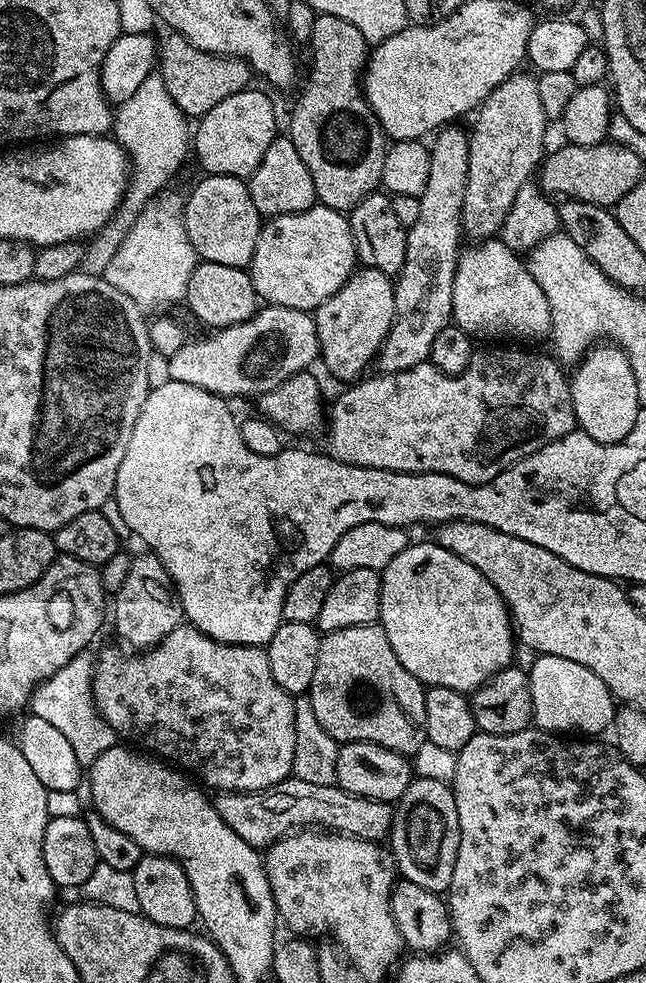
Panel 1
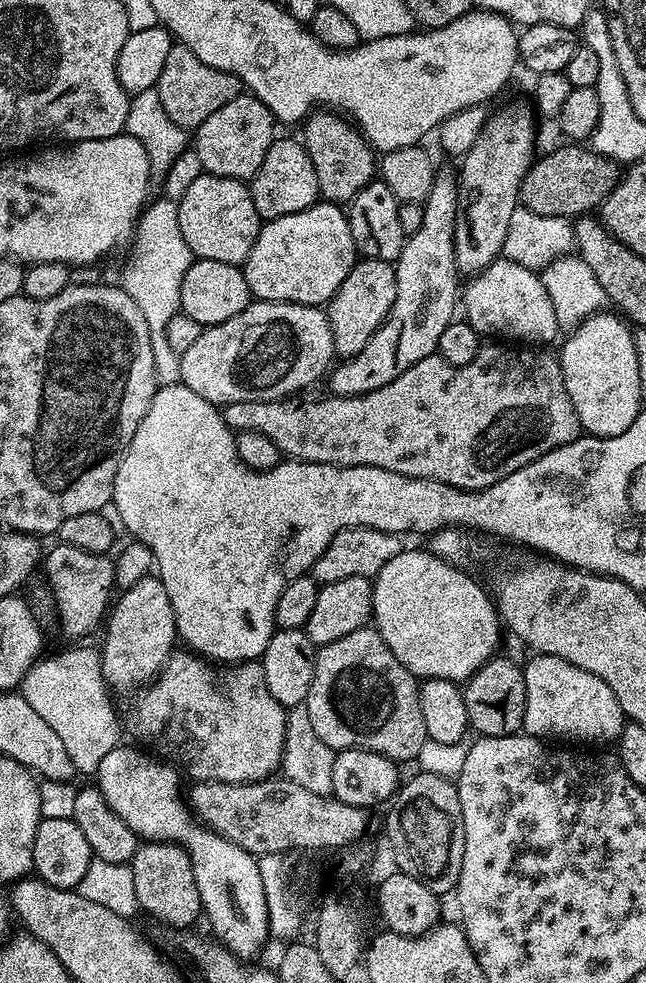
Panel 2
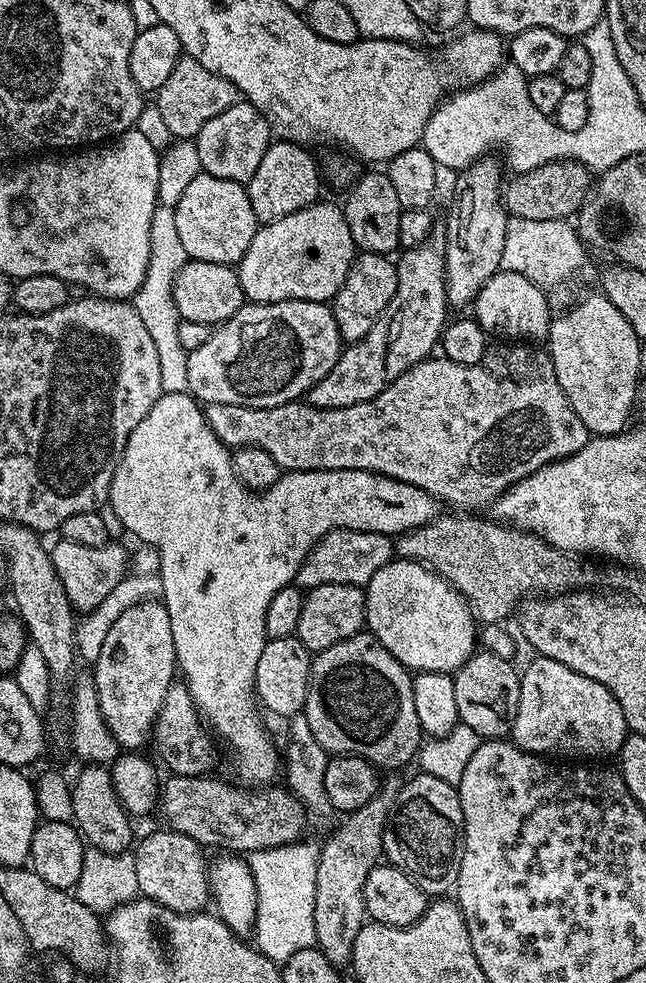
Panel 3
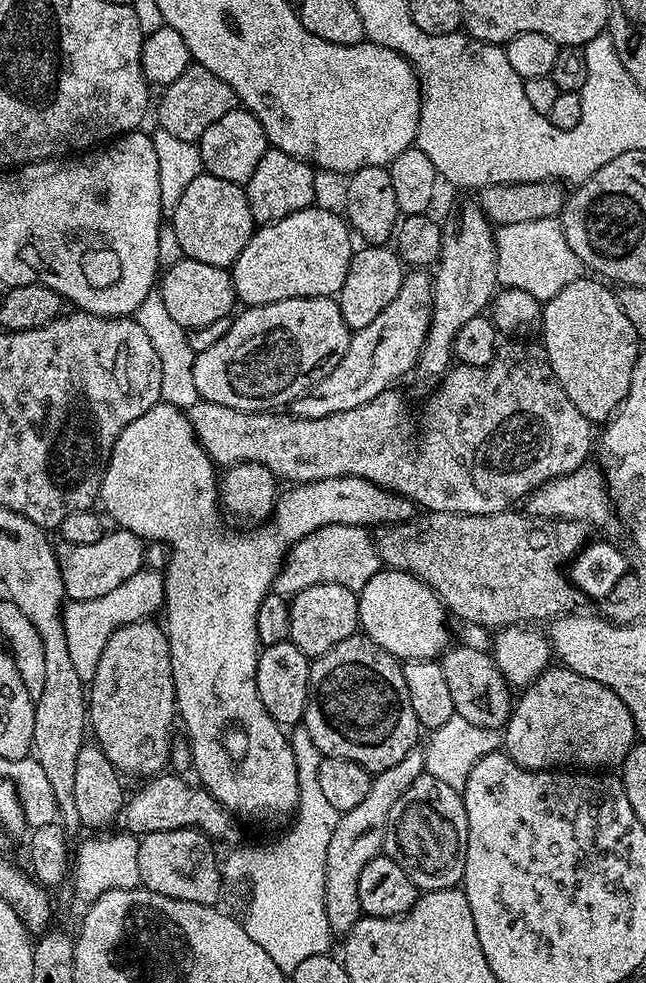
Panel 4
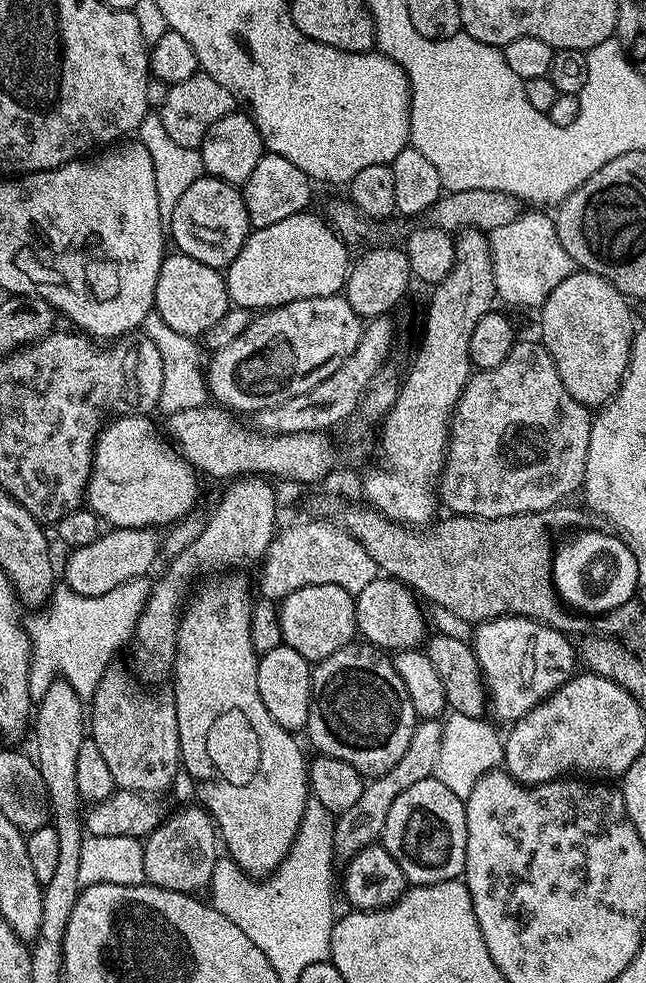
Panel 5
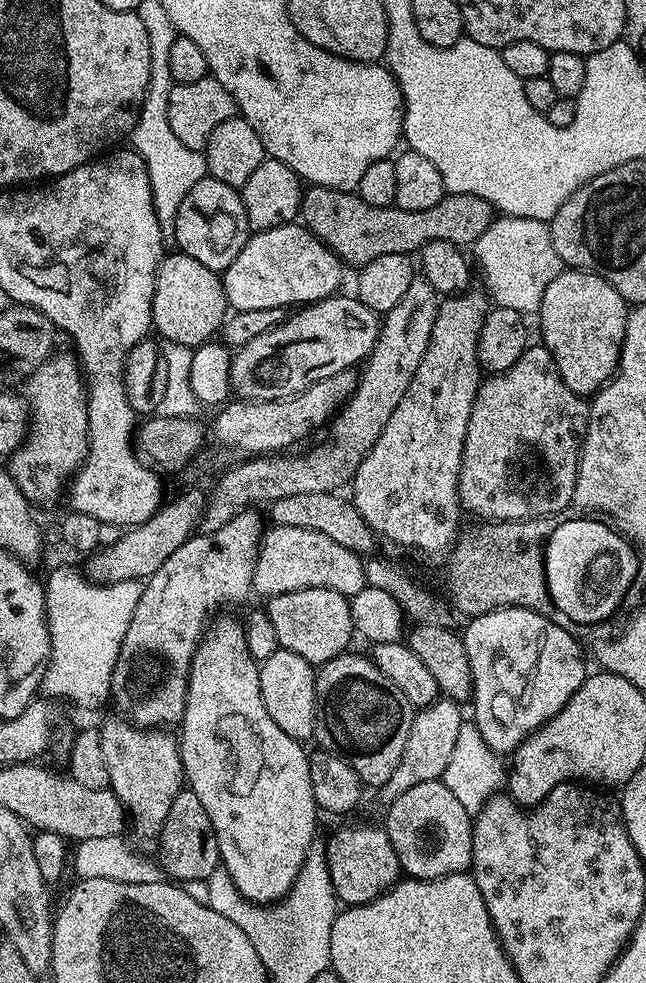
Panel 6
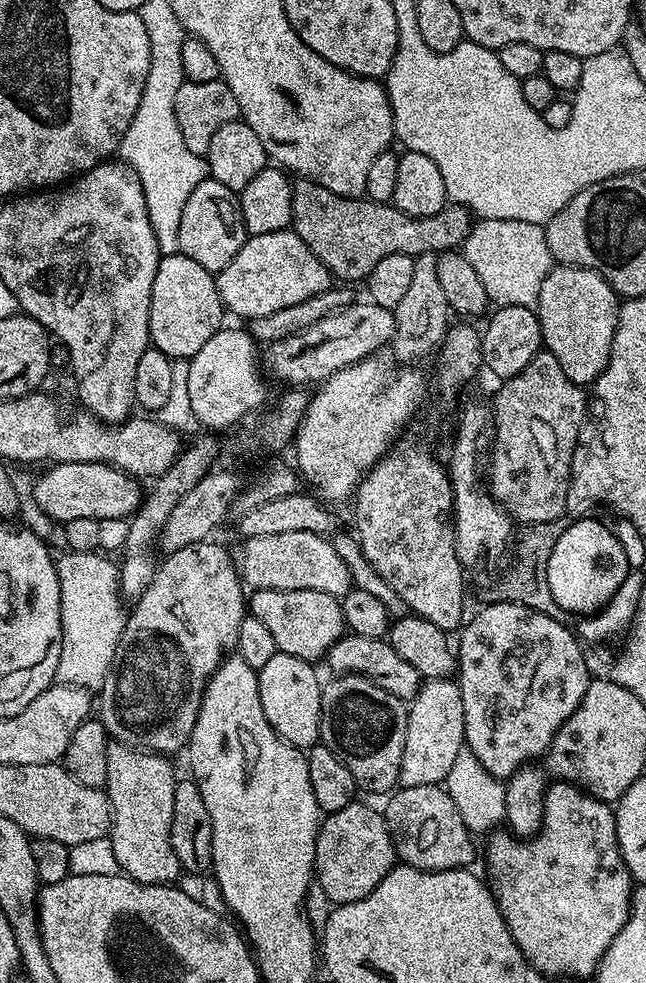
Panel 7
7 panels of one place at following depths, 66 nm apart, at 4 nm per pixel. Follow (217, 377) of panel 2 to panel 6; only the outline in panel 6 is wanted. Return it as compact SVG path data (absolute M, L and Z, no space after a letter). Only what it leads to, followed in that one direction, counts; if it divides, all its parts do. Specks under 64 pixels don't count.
M333 294L328 296L324 300L318 300L314 304L310 304L301 307L299 310L287 317L287 320L283 324L276 325L272 329L266 330L265 333L259 334L256 338L246 342L245 345L237 347L235 349L234 355L232 357L232 387L231 391L235 393L239 399L242 400L288 400L292 396L296 396L302 390L306 390L310 386L314 386L314 382L319 380L325 380L330 378L334 374L339 372L347 372L349 370L355 369L361 362L367 361L368 355L372 352L372 347L376 345L376 340L380 336L380 327L382 325L382 320L377 313L370 310L370 306L363 304L355 295L349 294L349 296L340 296L341 294Z

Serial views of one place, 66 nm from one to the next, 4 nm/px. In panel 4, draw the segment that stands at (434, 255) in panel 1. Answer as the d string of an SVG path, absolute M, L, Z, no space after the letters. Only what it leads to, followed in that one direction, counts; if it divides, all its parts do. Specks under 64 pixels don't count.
M424 270L409 271L398 294L394 294L394 302L390 302L390 306L386 306L386 310L382 310L374 322L352 332L350 346L346 354L342 354L342 362L338 362L338 366L334 366L326 378L314 382L314 386L292 401L291 415L326 418L326 414L366 406L366 402L378 398L378 394L389 391L395 380L402 379L407 372L409 375L415 369L430 330L431 317L432 276Z

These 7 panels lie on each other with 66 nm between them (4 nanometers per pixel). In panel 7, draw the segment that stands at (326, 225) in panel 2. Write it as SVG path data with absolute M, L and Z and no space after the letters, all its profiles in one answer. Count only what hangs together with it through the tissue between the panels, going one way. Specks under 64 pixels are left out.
M291 230L249 236L242 250L230 258L222 271L215 273L215 278L225 309L231 315L233 312L236 316L246 316L249 321L303 302L330 287L328 267Z

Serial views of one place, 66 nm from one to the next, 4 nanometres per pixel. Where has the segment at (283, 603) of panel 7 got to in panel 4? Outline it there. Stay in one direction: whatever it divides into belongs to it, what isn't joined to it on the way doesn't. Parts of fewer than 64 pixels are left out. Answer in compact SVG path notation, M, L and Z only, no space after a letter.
M337 584L306 586L306 590L291 597L288 605L290 610L288 639L309 658L326 654L326 650L334 650L334 646L338 646L338 642L346 642L346 638L357 635L360 628L359 601L359 595L351 592L346 586Z

